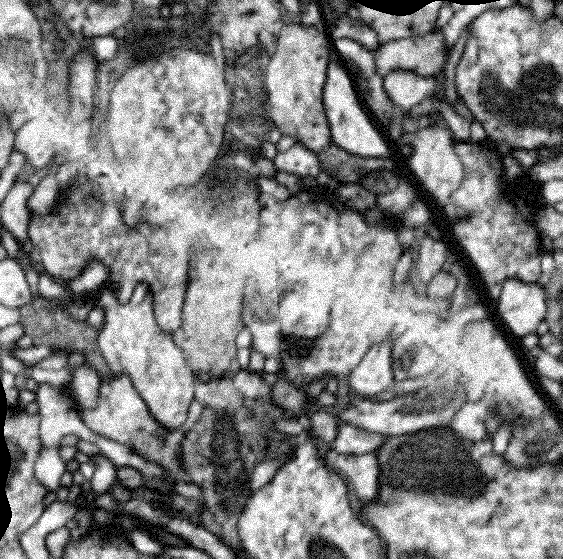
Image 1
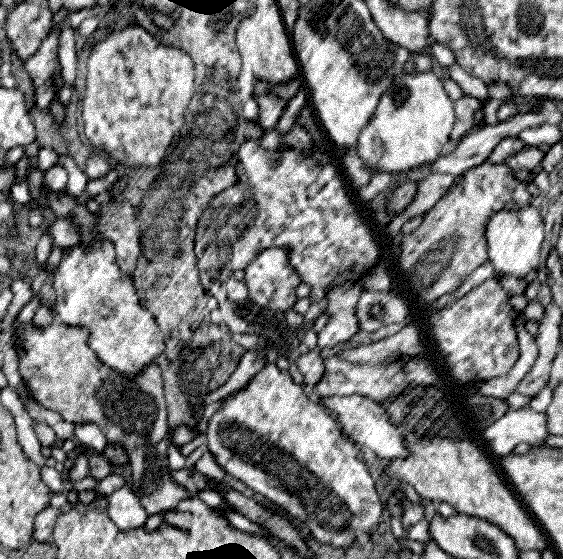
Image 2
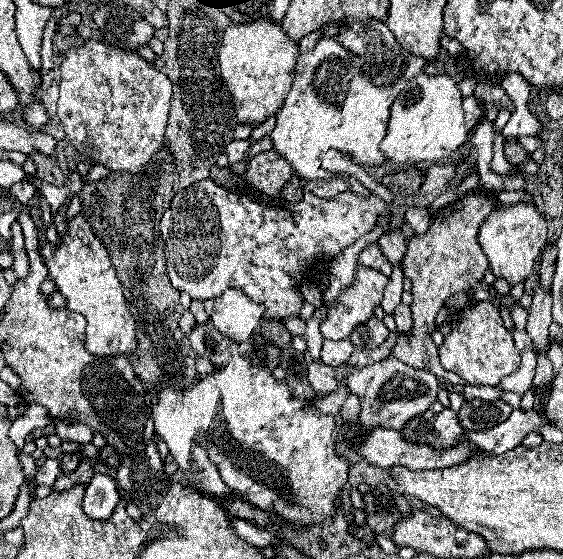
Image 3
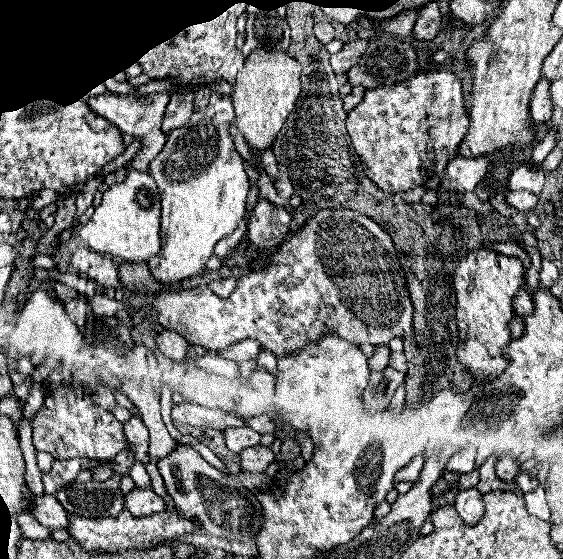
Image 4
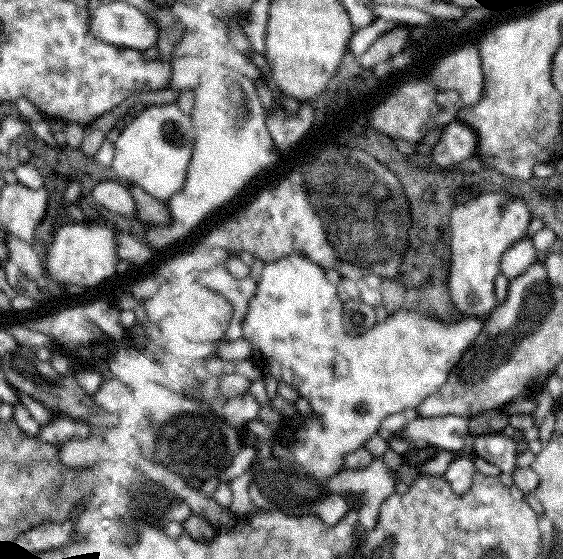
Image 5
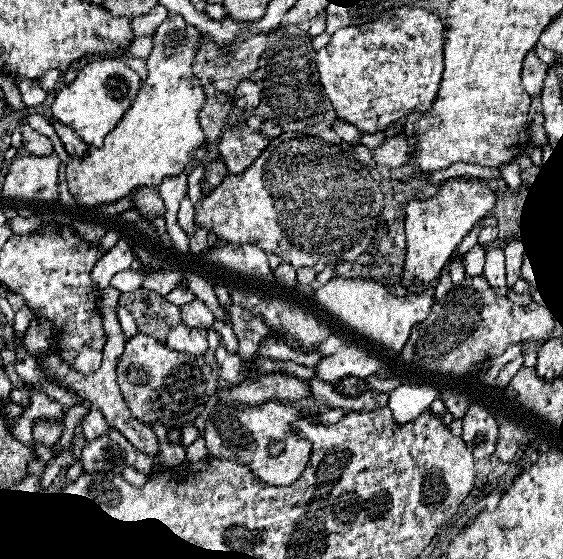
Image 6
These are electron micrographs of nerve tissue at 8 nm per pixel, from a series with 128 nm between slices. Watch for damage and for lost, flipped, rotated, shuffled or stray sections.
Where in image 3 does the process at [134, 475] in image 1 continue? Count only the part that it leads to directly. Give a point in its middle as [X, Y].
[108, 456]

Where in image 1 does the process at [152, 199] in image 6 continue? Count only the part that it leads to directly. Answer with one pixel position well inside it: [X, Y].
[353, 266]

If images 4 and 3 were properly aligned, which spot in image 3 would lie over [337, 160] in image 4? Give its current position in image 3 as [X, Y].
[185, 131]

